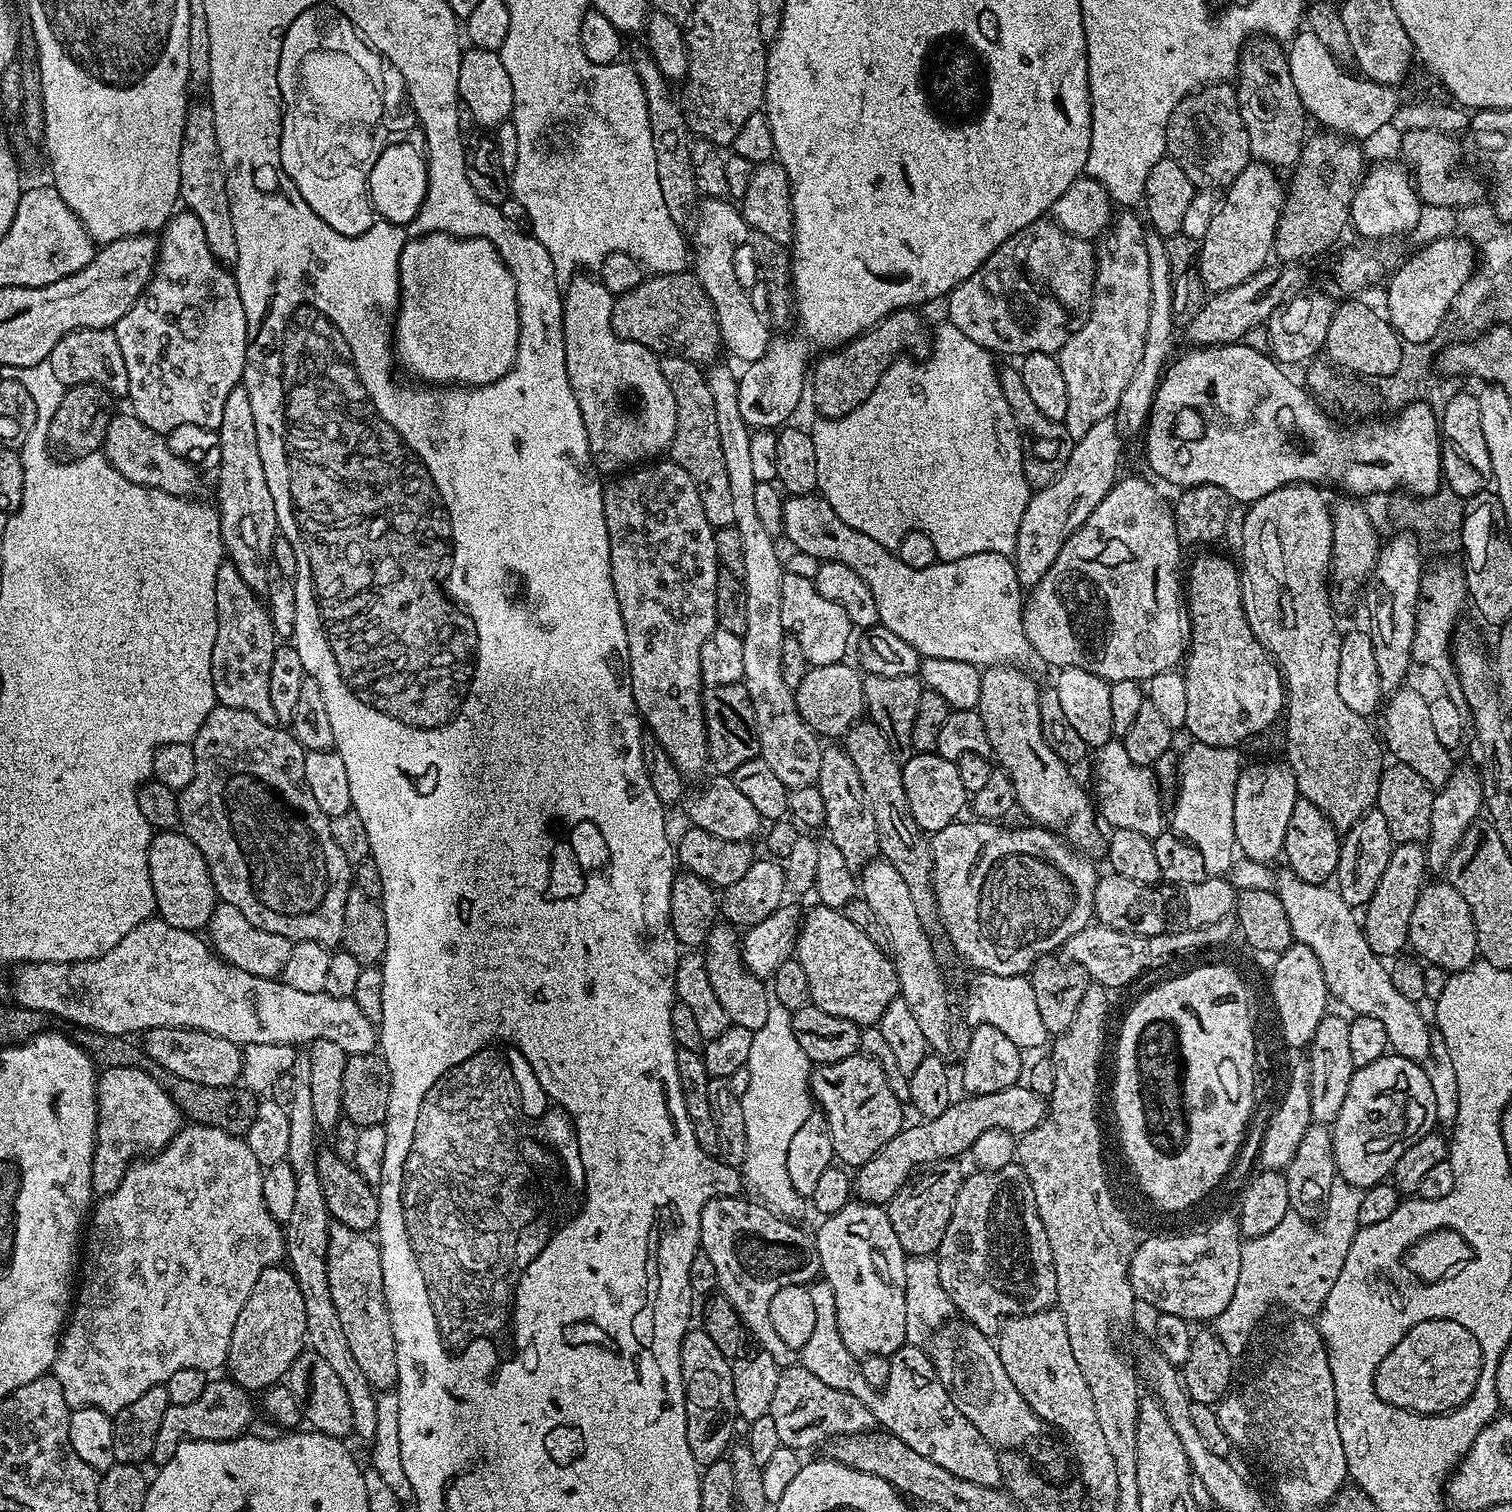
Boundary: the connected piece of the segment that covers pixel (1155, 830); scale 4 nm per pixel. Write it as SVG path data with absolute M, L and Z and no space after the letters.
M1116 738L1095 749L1093 758L1094 800L1101 819L1105 819L1111 829L1133 830L1156 839L1165 829L1166 818L1162 816L1155 773L1147 765L1132 762L1124 744Z

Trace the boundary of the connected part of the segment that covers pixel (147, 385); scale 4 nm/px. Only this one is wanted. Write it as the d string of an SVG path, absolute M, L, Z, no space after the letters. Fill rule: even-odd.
M187 210L177 211L168 219L158 236L158 251L156 253L156 266L144 292L134 306L116 323L114 329L118 338L118 346L122 346L122 362L126 362L126 374L128 375L127 403L130 402L130 411L137 416L150 430L166 434L174 430L174 426L206 426L219 429L222 422L222 406L229 396L230 390L244 379L244 363L246 362L246 346L248 345L248 323L246 322L246 310L242 306L242 298L238 294L236 277L225 265L217 260L210 250L210 242L206 242L206 230L202 230L202 222L192 212Z

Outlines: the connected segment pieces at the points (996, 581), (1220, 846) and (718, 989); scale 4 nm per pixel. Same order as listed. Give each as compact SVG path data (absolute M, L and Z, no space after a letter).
M819 494L811 496L788 496L783 501L784 505L784 526L783 535L788 535L788 540L800 552L805 552L808 556L813 556L813 561L823 562L825 560L837 560L846 566L850 566L850 570L854 570L854 574L858 574L858 578L862 578L862 582L866 582L866 586L870 586L870 594L874 594L874 603L878 606L878 618L883 627L890 629L894 634L898 634L898 638L902 638L902 642L910 642L910 646L914 646L914 650L918 650L918 654L923 658L951 658L957 662L970 662L977 666L1011 666L1013 668L1021 668L1029 674L1037 674L1042 670L1045 671L1046 665L1044 659L1038 654L1038 650L1034 650L1034 646L1030 646L1030 638L1026 638L1026 630L1024 629L1024 602L1025 593L1022 591L1022 585L1018 574L1016 573L1015 563L1003 552L987 552L986 554L970 554L966 558L958 558L957 560L940 560L936 564L928 564L925 568L915 568L912 564L907 564L904 560L896 557L897 553L893 549L882 546L878 542L874 542L874 538L866 538L866 534L862 534L858 530L854 530L850 526L846 526L846 522L842 522L842 518L838 518L838 514L834 514L834 510L830 506L830 502L826 502L824 497Z
M1193 743L1192 749L1188 753L1179 757L1179 769L1178 769L1178 785L1180 789L1176 792L1176 805L1172 808L1172 818L1170 814L1170 828L1175 832L1177 836L1183 838L1183 840L1189 840L1191 844L1198 850L1198 854L1202 854L1202 862L1206 866L1206 877L1209 876L1222 876L1227 877L1228 871L1232 868L1232 855L1237 855L1238 847L1235 838L1234 828L1234 796L1235 796L1235 784L1238 782L1239 774L1242 769L1242 761L1240 762L1239 751L1236 748L1219 748L1218 746L1206 746L1205 744Z
M726 922L714 924L707 934L704 953L710 984L718 997L718 1002L726 1011L729 1023L752 1031L761 1029L769 1014L768 990L765 983L759 977L753 976L745 967L743 953L740 951L740 938L735 927Z

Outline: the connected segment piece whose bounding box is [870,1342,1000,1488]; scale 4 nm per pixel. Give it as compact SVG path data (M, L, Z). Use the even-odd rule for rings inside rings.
M905 1343L903 1348L893 1352L890 1357L890 1374L886 1378L884 1385L875 1393L876 1396L870 1400L873 1421L883 1431L889 1432L891 1436L897 1436L910 1450L918 1450L922 1458L930 1458L942 1466L942 1470L950 1470L950 1474L958 1474L958 1478L966 1478L966 1482L978 1482L982 1486L997 1487L1000 1484L1000 1467L996 1461L997 1449L992 1447L978 1430L974 1430L974 1422L966 1418L954 1406L952 1395L942 1386L942 1382L936 1373L936 1367L932 1364L932 1357L927 1351L915 1348L915 1343Z

